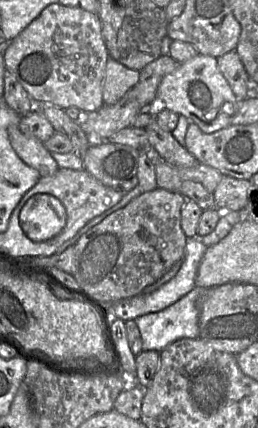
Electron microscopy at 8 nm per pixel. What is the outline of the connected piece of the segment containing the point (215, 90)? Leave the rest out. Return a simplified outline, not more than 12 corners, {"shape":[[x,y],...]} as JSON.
{"shape":[[202,54],[157,89],[160,107],[206,134],[228,127],[240,105]]}

